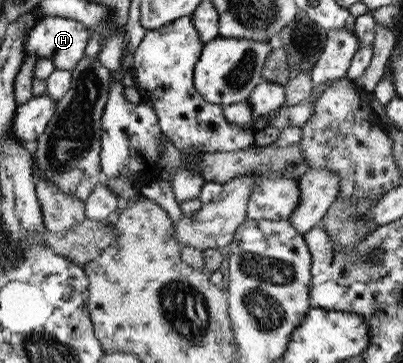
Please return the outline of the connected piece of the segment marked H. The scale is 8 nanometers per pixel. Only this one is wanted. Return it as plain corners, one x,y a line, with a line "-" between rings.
44,16
31,31
28,31
24,55
36,54
39,59
52,59
56,69
71,71
81,61
84,51
86,32
80,21
58,16

